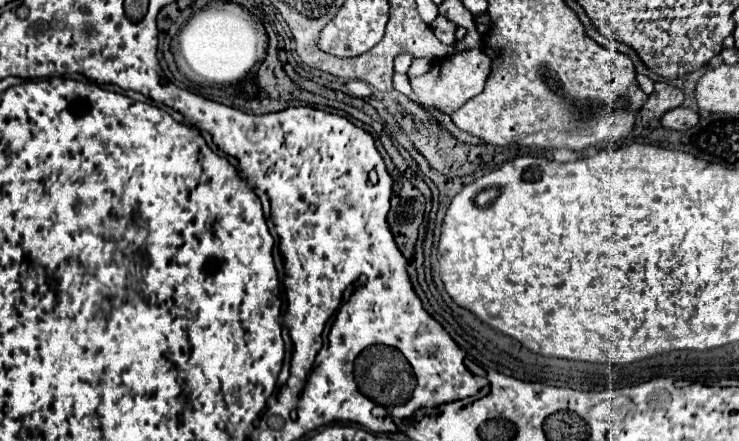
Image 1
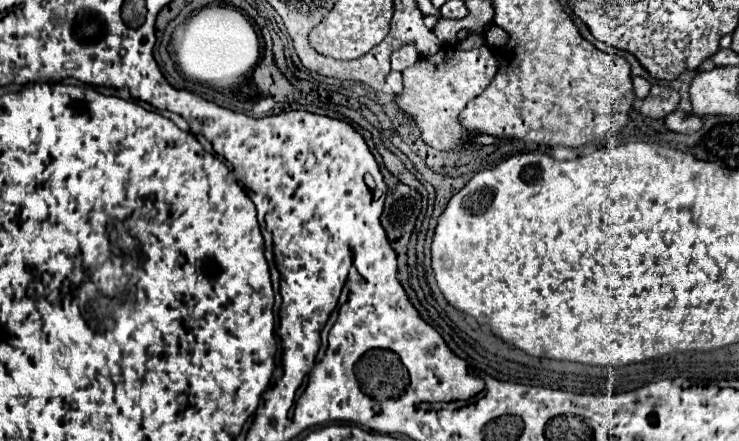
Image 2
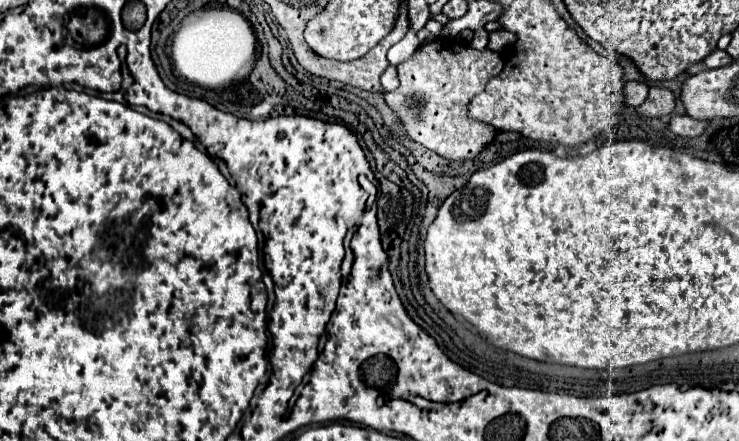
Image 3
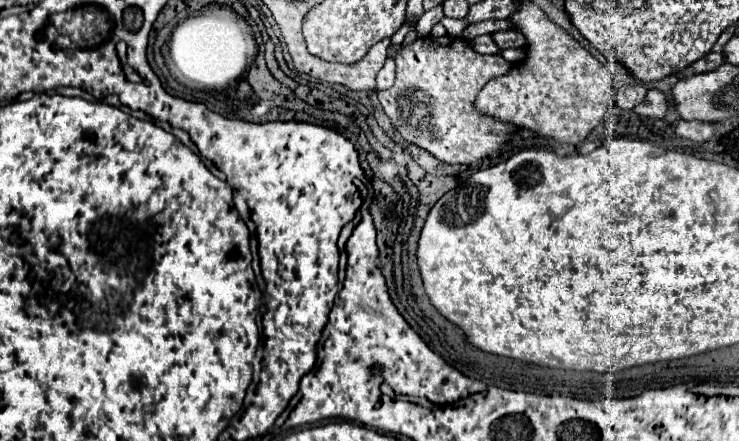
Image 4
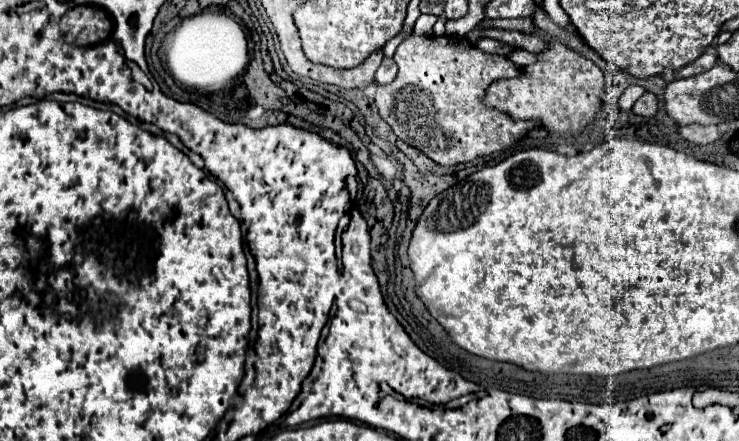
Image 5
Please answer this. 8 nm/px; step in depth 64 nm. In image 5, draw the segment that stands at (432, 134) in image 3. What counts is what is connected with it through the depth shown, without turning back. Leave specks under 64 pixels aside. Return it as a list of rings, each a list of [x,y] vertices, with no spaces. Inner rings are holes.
[[[408,36],[394,54],[394,62],[398,64],[398,76],[390,86],[378,86],[374,102],[380,110],[380,116],[392,126],[394,134],[402,138],[406,144],[422,150],[428,158],[442,166],[472,162],[474,158],[504,150],[512,146],[516,140],[520,140],[528,130],[536,128],[536,124],[524,124],[524,120],[512,120],[510,116],[504,116],[502,112],[484,110],[480,104],[480,98],[484,96],[484,90],[492,80],[498,78],[512,78],[518,76],[522,70],[516,68],[506,56],[498,54],[486,54],[480,52],[464,38],[454,36]]]

